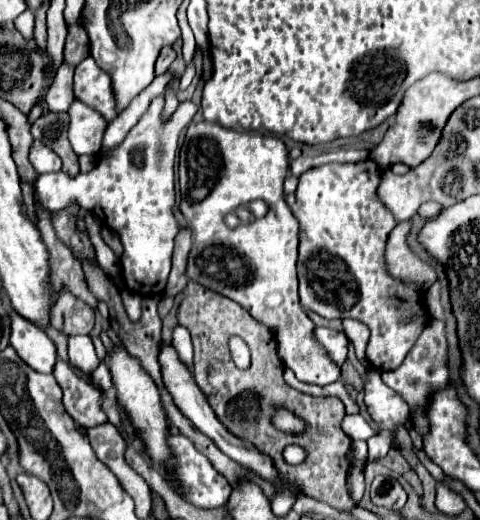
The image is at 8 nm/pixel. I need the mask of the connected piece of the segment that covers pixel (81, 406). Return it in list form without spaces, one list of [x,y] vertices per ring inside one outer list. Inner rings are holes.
[[[62,358],[56,360],[54,378],[64,392],[64,408],[82,428],[88,430],[108,422],[108,416],[102,410],[102,392],[88,380],[76,376],[70,364]]]

